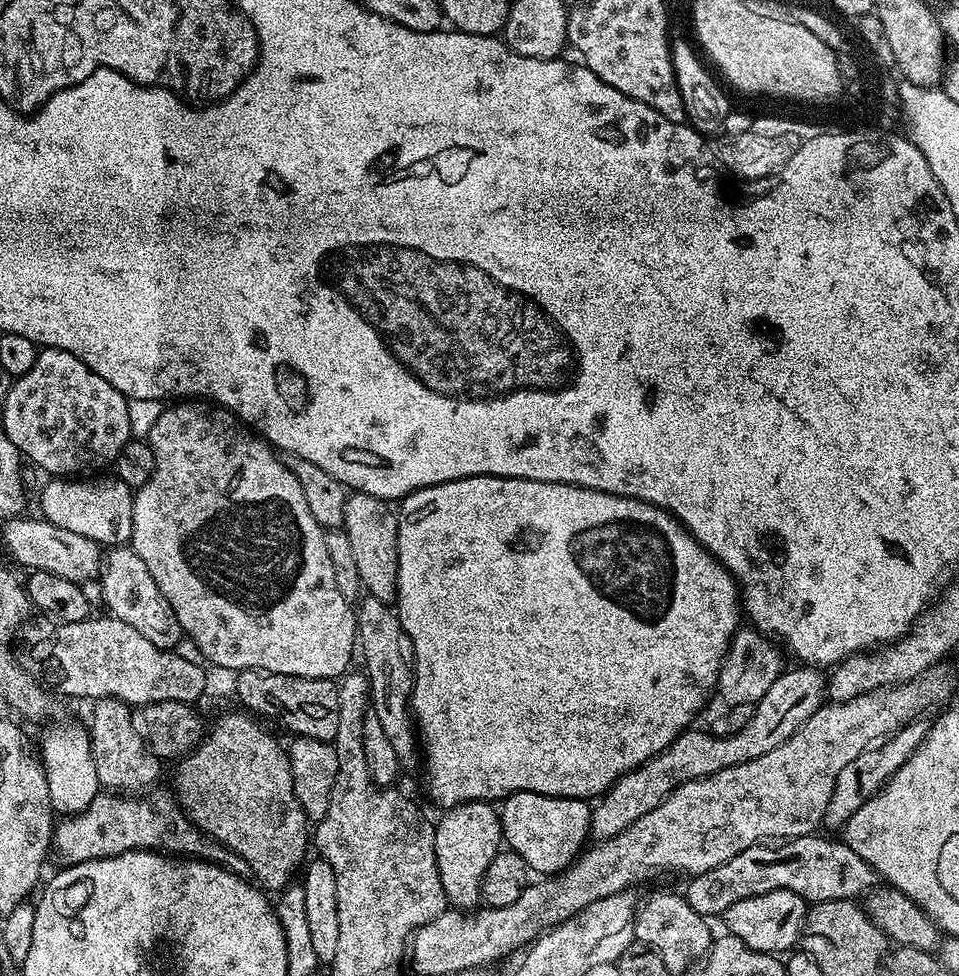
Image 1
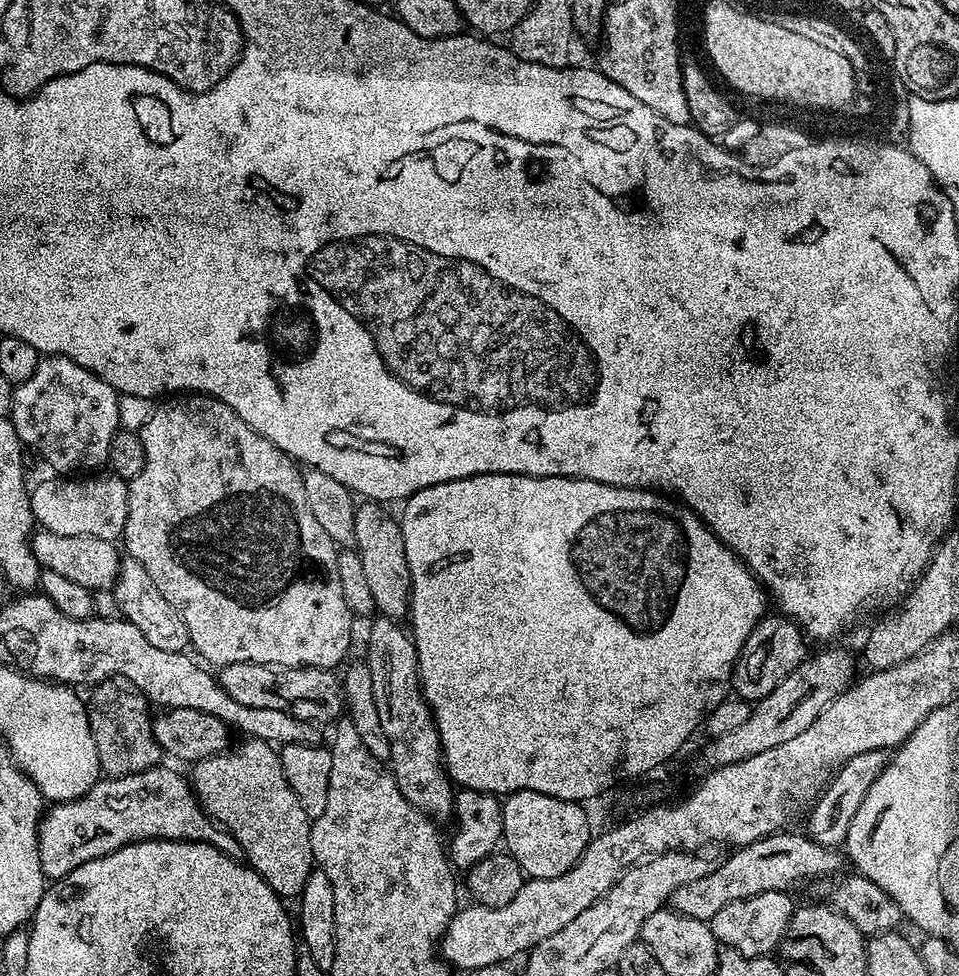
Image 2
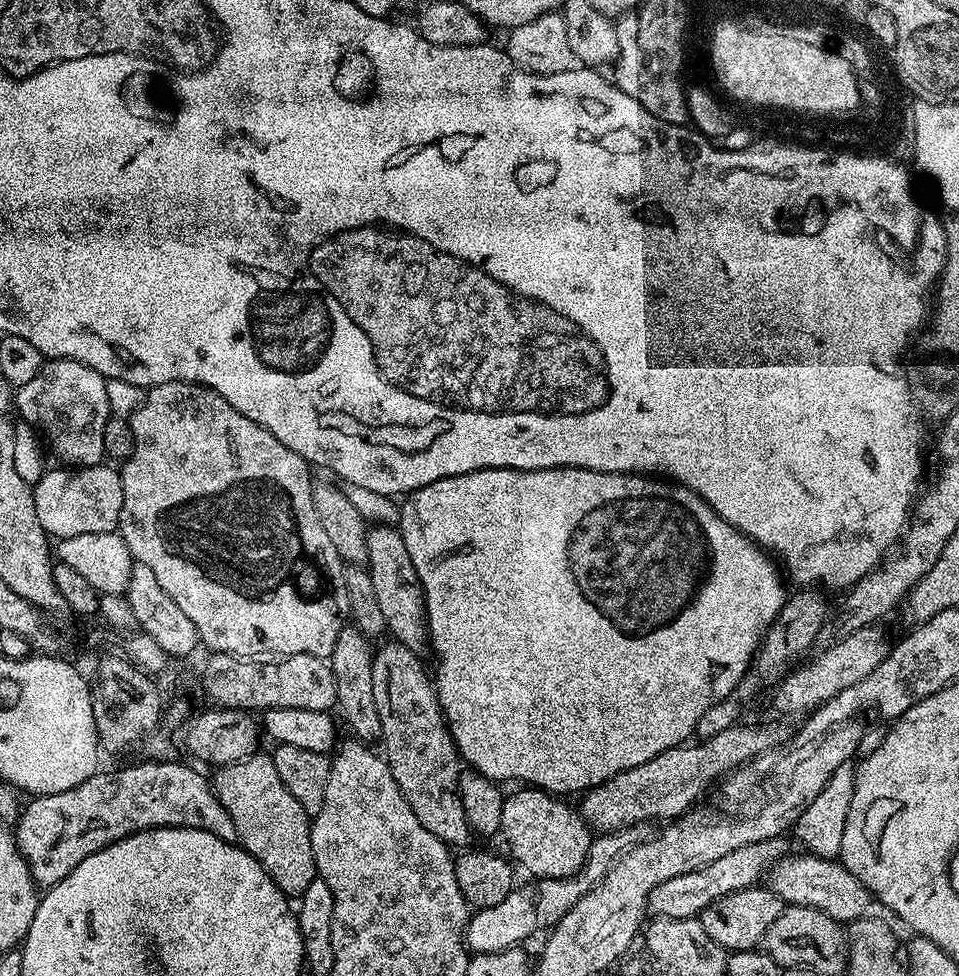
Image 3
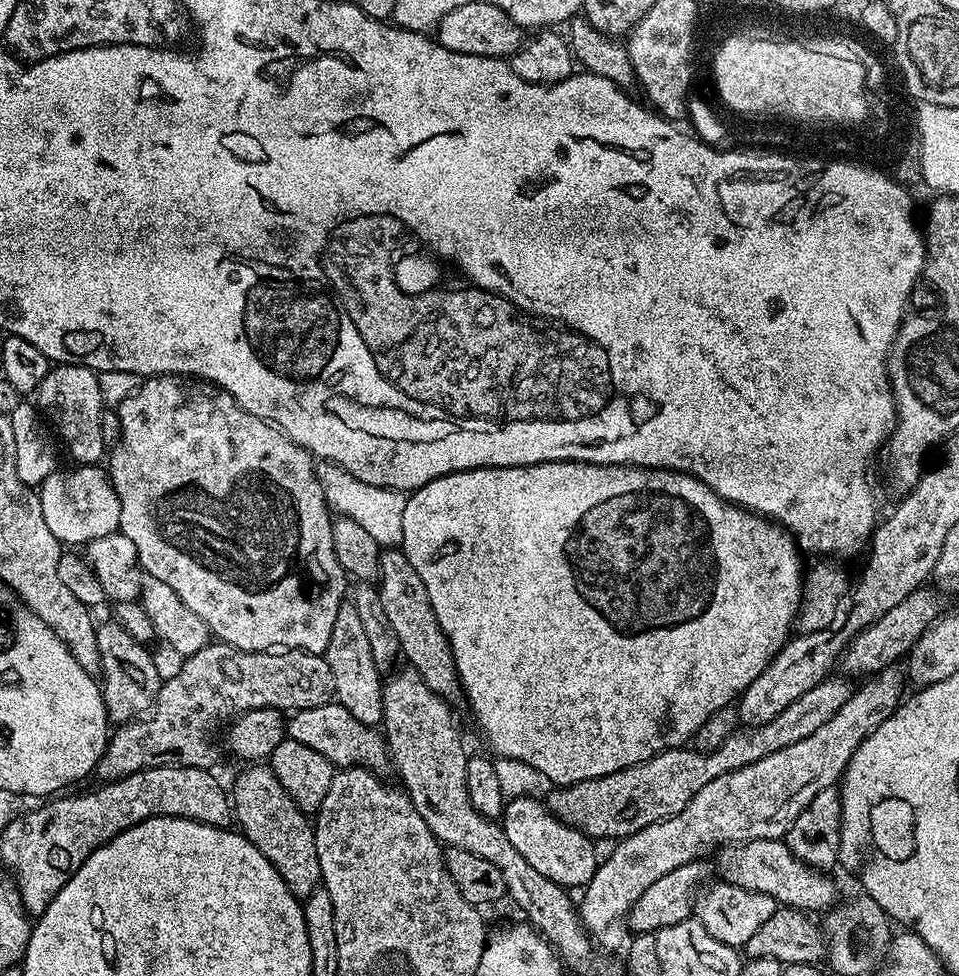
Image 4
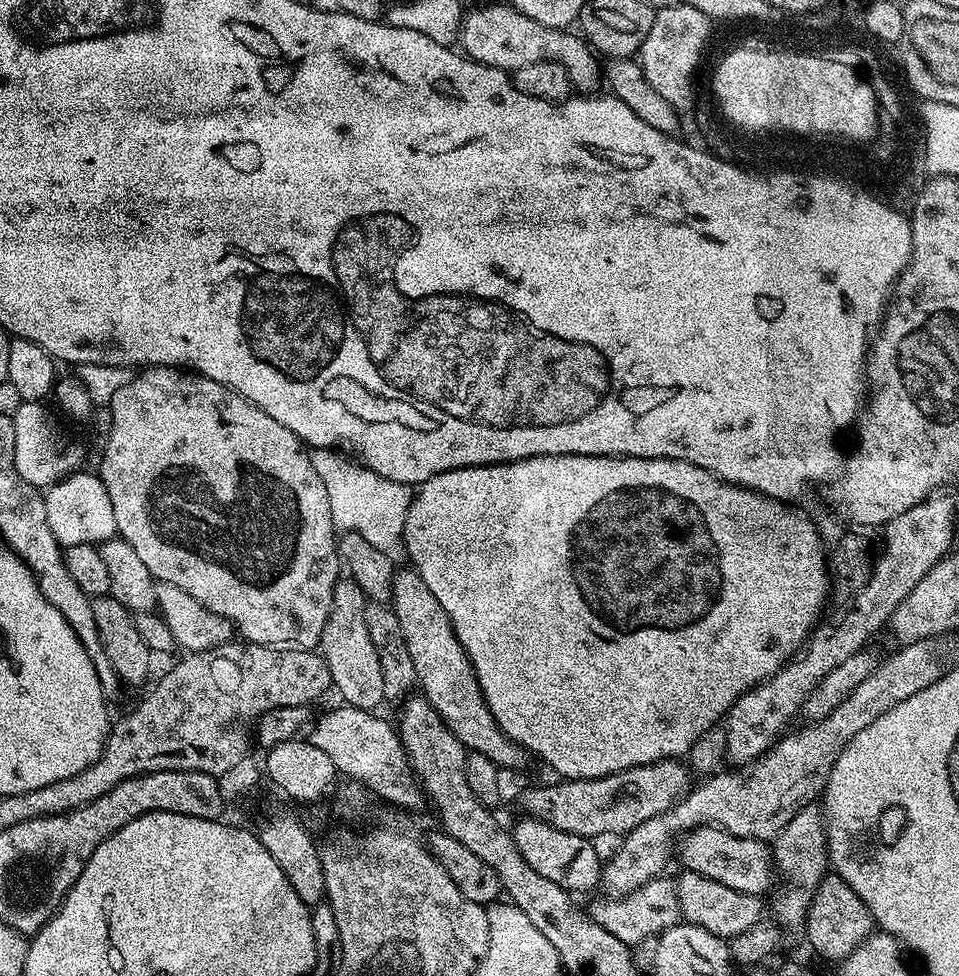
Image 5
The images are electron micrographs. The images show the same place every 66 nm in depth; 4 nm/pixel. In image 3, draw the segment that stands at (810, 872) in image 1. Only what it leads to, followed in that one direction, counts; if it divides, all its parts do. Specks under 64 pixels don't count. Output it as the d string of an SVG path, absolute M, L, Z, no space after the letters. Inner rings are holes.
M777 838L763 840L757 844L747 844L722 858L718 862L710 862L710 866L694 870L690 874L680 874L678 878L670 878L656 886L648 896L648 912L653 917L686 918L694 920L712 904L718 902L726 894L734 894L740 890L757 887L760 880L773 864L777 864L783 856L789 855L787 839Z

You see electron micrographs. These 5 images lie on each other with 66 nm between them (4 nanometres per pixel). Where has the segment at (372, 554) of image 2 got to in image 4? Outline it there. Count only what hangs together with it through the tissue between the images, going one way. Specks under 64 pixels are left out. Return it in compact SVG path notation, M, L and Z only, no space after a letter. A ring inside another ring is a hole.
M392 546L381 551L378 587L382 606L386 606L386 614L390 614L390 622L394 625L394 634L398 634L403 659L414 671L422 674L426 686L430 686L434 694L446 701L455 701L455 696L459 697L462 689L452 647L430 606L430 598L426 594L426 586L422 586L418 570L410 566L410 558L406 558L399 547Z

